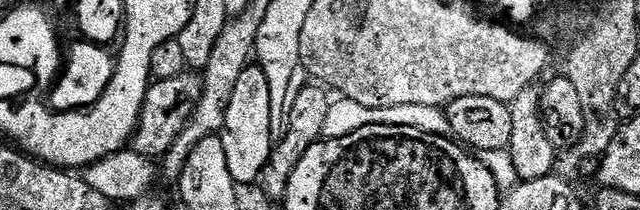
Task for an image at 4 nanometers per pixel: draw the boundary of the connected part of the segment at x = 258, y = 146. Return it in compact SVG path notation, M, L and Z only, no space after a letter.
M251 65L240 73L240 78L236 81L236 89L232 92L232 108L236 109L236 119L238 115L238 140L234 144L231 142L228 147L230 152L230 172L235 184L257 184L261 180L264 165L268 165L268 157L274 152L276 142L272 137L272 101L268 93L268 77L264 77L262 67Z

